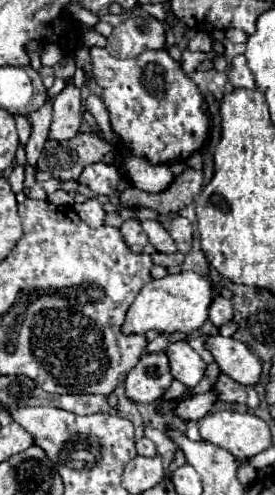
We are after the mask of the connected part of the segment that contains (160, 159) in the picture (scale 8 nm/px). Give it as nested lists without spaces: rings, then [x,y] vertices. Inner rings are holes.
[[[91,47],[89,53],[93,79],[103,91],[101,99],[109,111],[111,129],[119,135],[121,149],[147,159],[151,165],[183,163],[201,149],[209,131],[203,95],[167,49],[149,49],[131,59],[115,59],[101,47]]]

